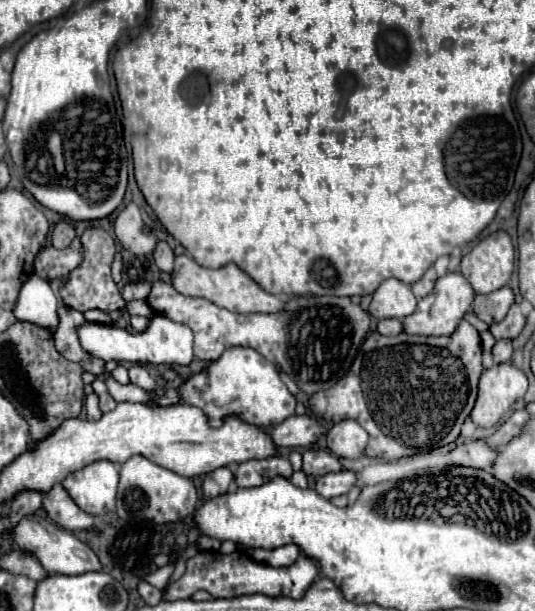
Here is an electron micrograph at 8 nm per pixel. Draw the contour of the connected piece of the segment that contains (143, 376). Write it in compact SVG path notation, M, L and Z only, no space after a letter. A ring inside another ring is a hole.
M135 364L128 370L130 382L145 391L154 391L157 395L164 395L165 389L152 378L144 365Z

